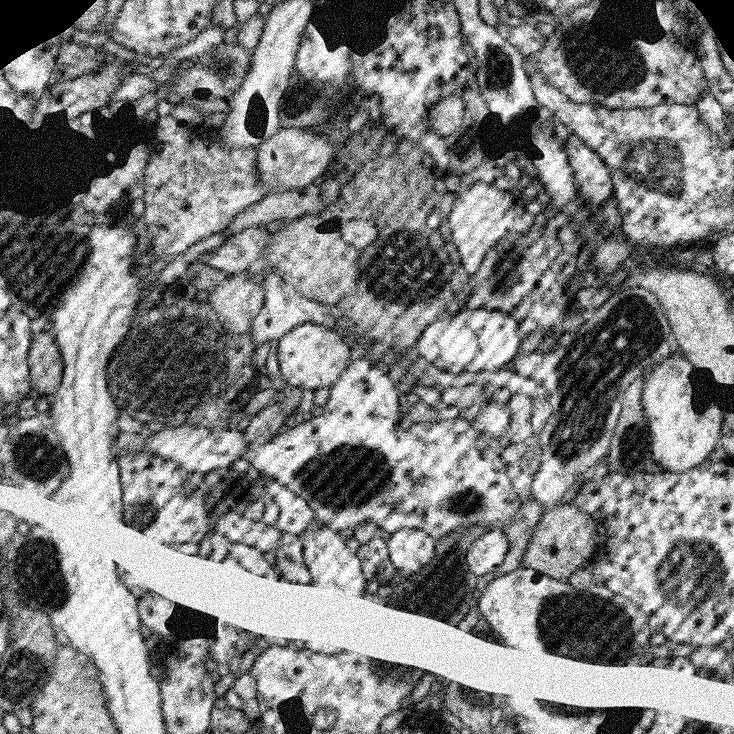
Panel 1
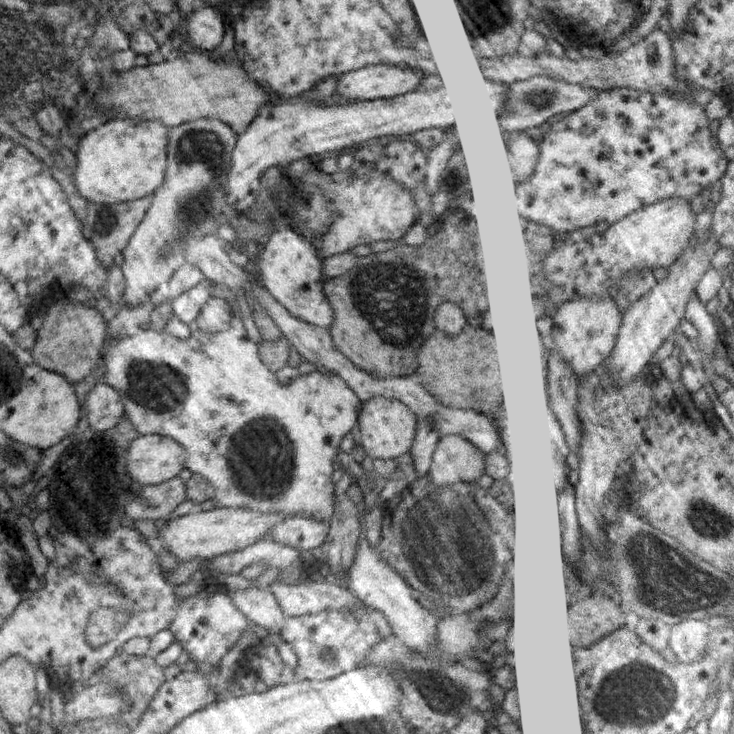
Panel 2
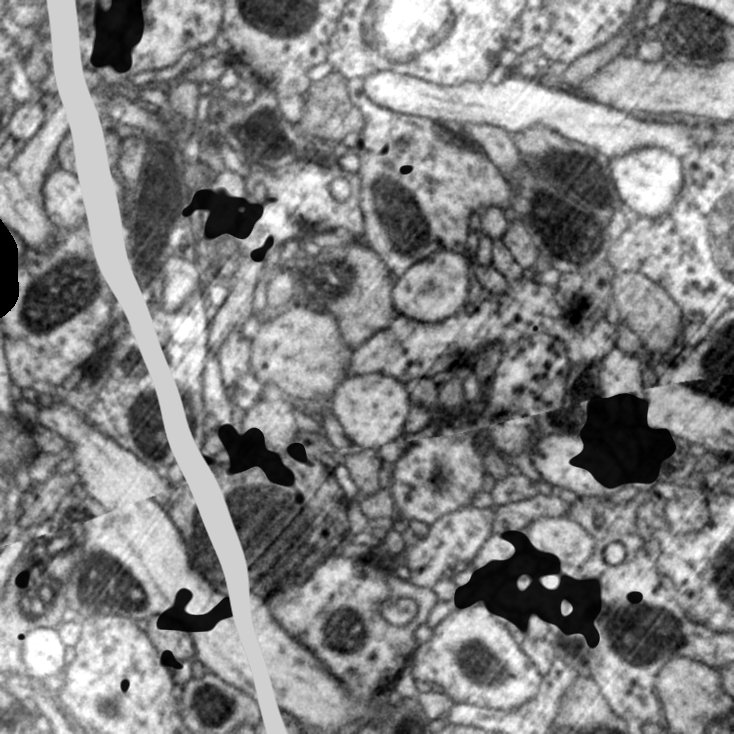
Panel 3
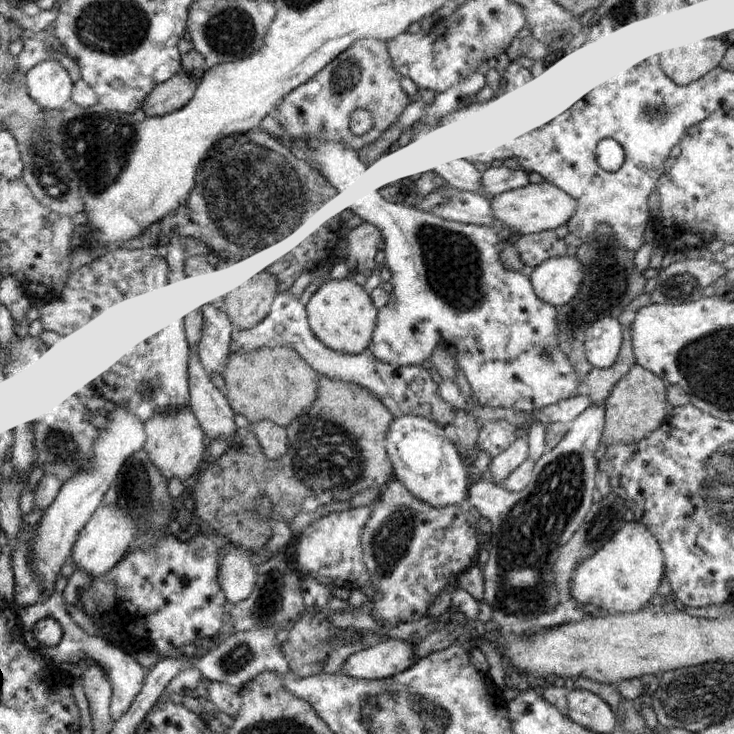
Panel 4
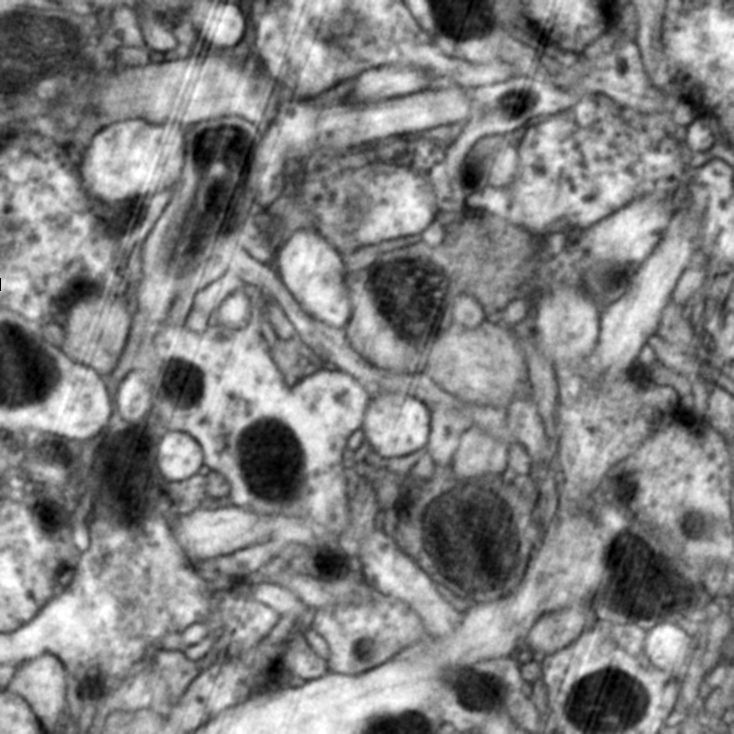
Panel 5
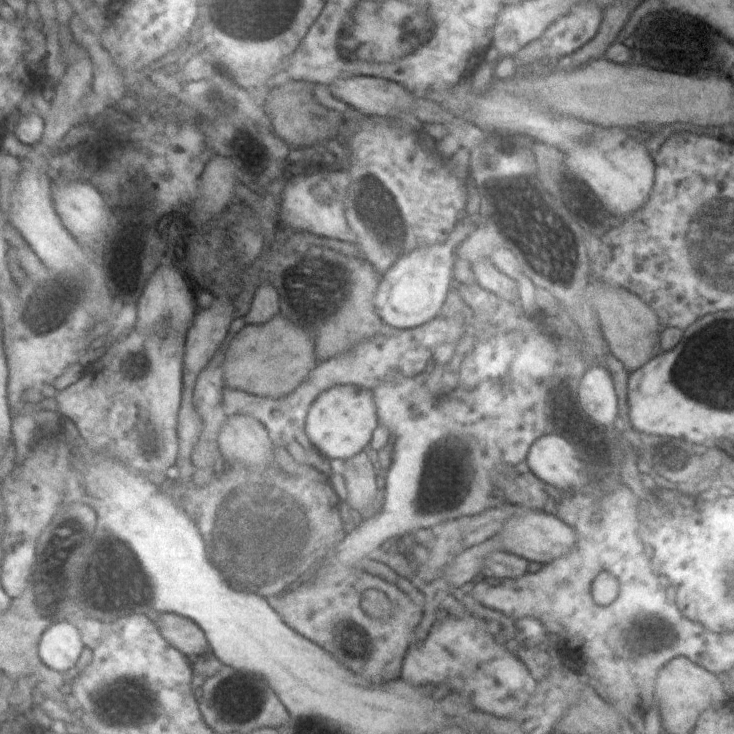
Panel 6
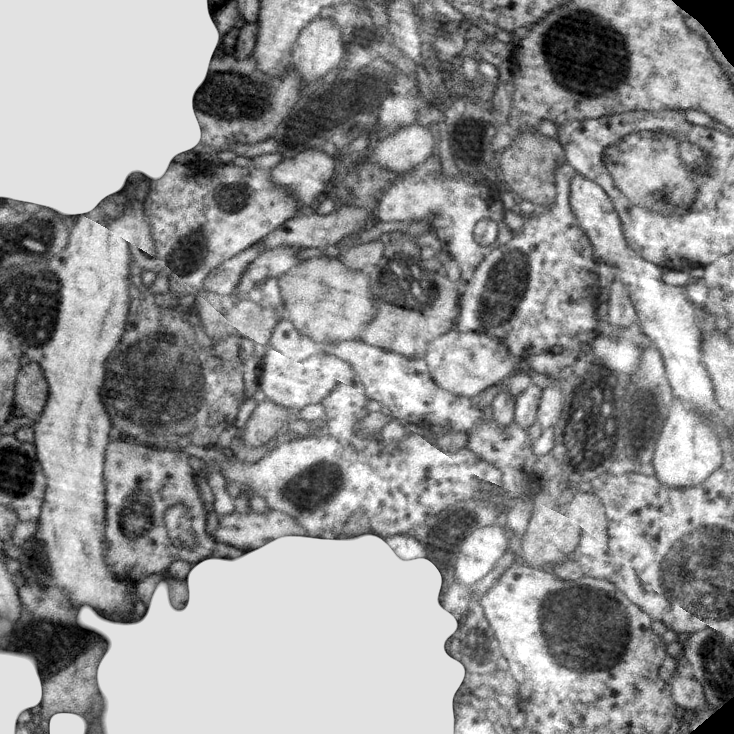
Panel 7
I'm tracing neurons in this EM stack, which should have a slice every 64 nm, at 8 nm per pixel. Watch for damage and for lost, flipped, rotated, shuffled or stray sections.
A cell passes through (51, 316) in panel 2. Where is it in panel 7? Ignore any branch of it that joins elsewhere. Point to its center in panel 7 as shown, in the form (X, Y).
(552, 531)

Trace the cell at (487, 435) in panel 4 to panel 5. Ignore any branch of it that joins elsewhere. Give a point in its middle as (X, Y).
(235, 311)

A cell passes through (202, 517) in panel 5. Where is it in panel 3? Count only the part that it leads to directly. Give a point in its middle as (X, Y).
(559, 540)

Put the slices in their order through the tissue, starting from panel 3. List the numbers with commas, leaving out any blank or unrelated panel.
3, 7, 6, 4, 1, 5, 2

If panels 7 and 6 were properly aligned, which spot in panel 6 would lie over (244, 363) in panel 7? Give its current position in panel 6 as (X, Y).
(300, 454)

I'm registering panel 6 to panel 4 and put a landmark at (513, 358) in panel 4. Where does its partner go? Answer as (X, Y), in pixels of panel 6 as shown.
(508, 380)

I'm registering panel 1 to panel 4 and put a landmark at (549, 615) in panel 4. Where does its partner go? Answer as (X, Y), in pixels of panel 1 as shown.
(668, 334)

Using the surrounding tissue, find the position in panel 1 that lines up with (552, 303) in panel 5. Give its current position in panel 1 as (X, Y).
(313, 162)

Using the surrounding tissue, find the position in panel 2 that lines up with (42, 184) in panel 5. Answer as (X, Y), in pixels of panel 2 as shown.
(28, 187)

